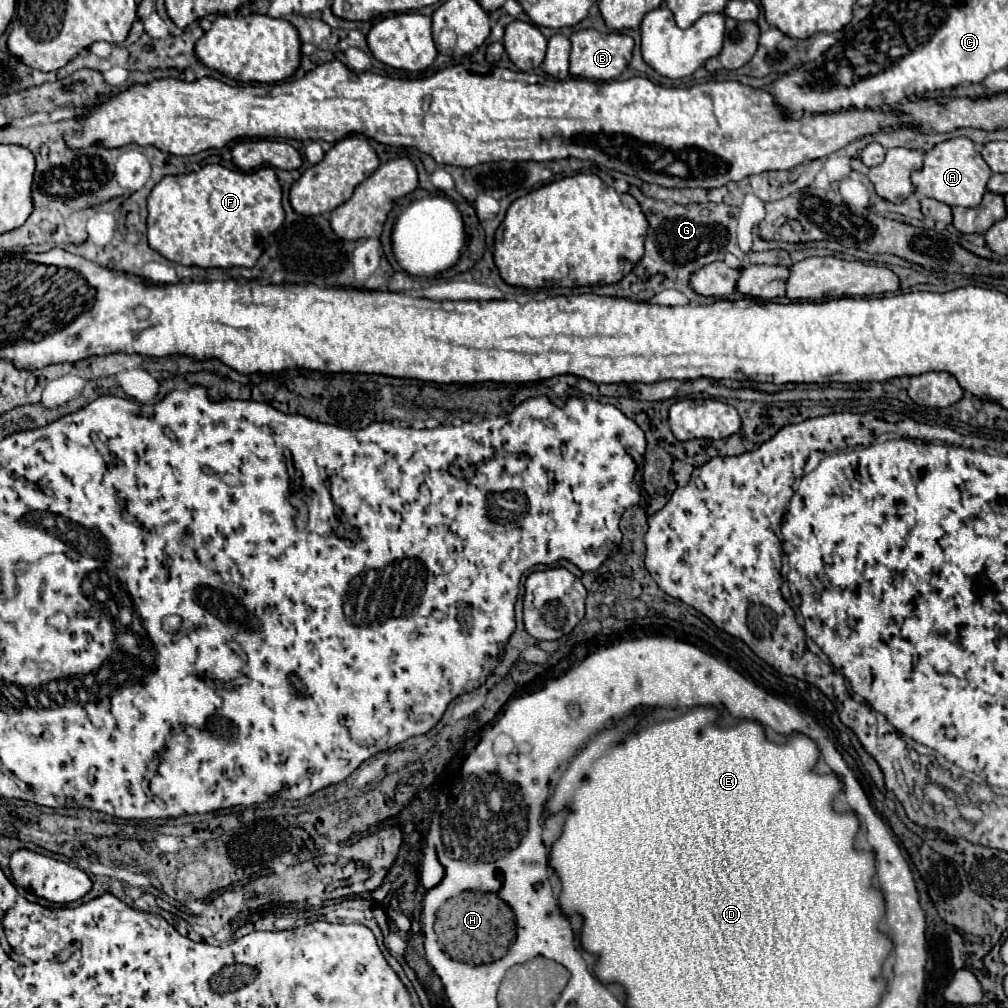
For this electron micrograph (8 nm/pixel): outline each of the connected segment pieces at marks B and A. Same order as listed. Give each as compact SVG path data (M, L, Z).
M581 29L571 35L571 67L569 73L581 79L611 81L617 79L631 61L633 39L623 33L599 33L595 29Z
M955 137L935 145L931 151L925 153L923 169L911 175L915 191L923 197L937 199L947 203L949 207L975 207L983 199L987 191L987 181L991 177L989 165L983 161L981 153L975 149L975 143L967 137Z

